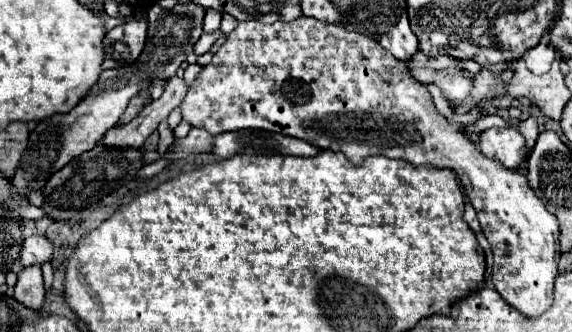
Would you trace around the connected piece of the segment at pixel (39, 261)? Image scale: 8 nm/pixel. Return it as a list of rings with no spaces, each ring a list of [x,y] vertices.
[[[29,236],[21,248],[23,266],[43,266],[53,260],[53,244],[45,236]]]

